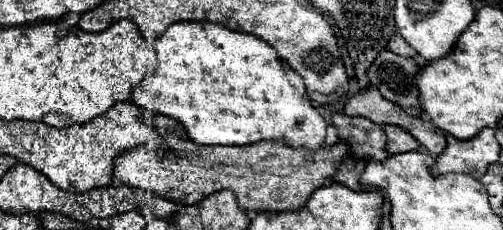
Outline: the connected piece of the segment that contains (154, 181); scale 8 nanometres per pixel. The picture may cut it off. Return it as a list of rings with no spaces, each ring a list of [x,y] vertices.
[[[154,114],[152,124],[170,146],[170,152],[168,148],[158,150],[150,146],[136,146],[114,160],[114,178],[122,184],[156,192],[158,196],[180,206],[196,204],[204,196],[228,188],[236,192],[238,206],[242,210],[294,212],[308,202],[316,188],[324,186],[334,176],[340,160],[350,152],[350,144],[346,140],[338,140],[334,146],[314,152],[276,146],[276,142],[257,142],[245,146],[199,146],[184,138],[182,126],[172,118]]]

